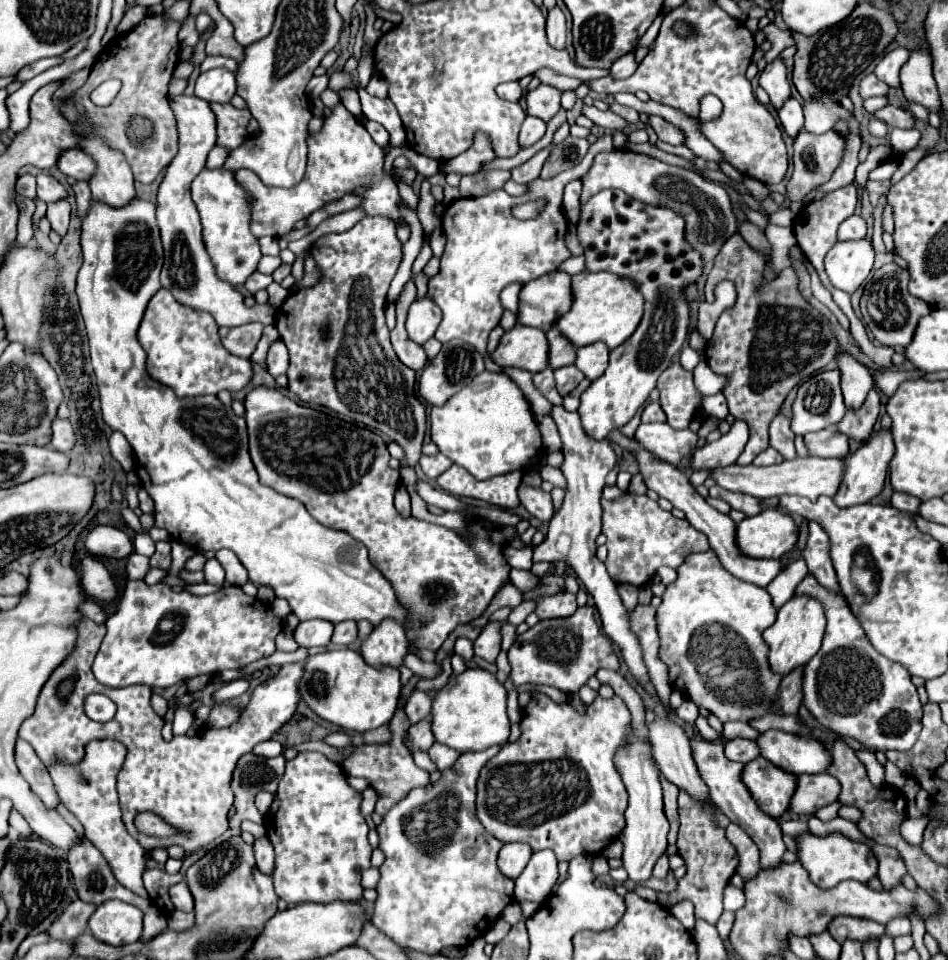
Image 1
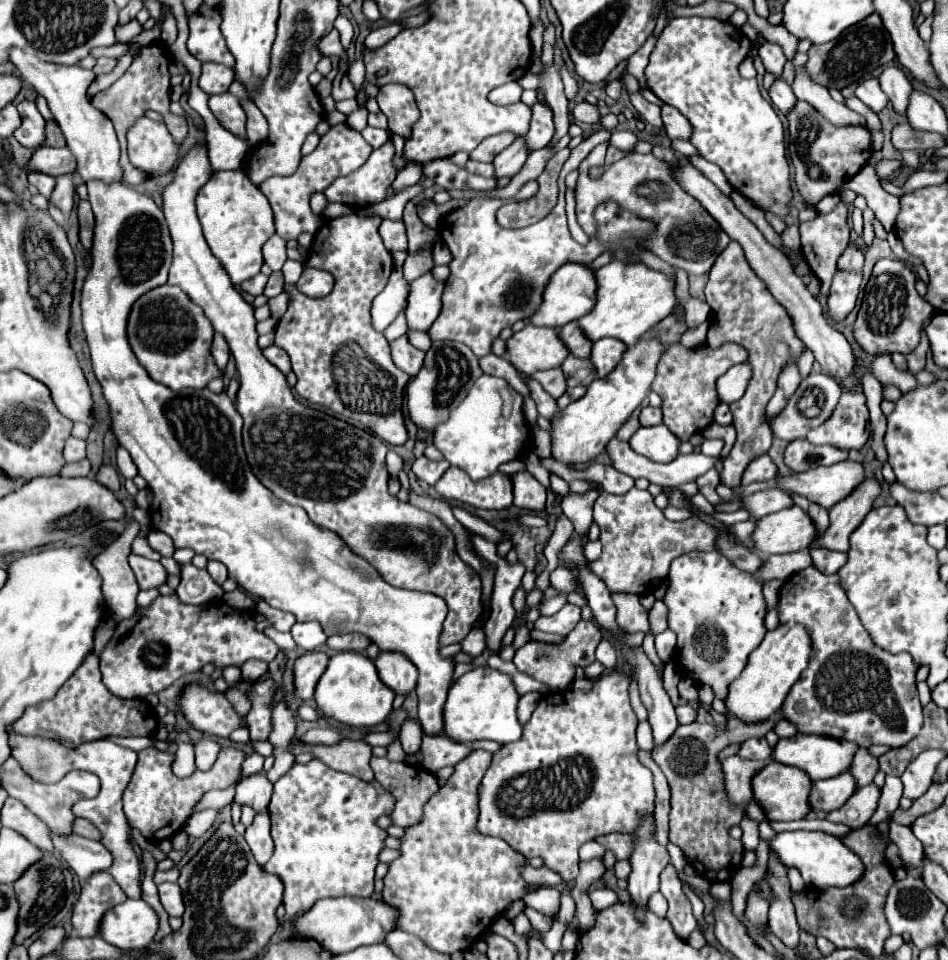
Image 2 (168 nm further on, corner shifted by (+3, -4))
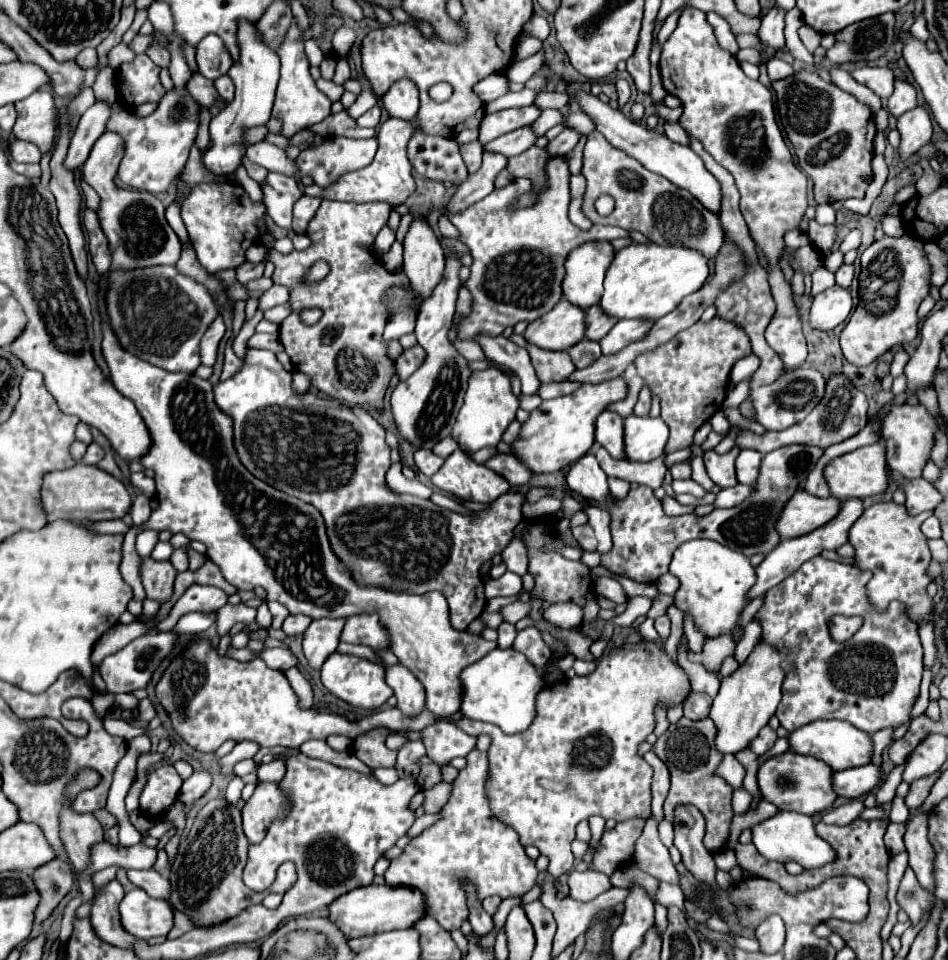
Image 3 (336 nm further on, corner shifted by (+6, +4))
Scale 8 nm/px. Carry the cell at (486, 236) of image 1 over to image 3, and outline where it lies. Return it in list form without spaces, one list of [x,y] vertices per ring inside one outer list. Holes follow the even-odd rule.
[[[555,156],[555,158],[547,160],[545,178],[547,178],[547,182],[537,192],[533,206],[515,206],[519,196],[533,190],[533,184],[529,178],[515,178],[505,188],[495,188],[489,196],[485,196],[477,204],[469,206],[465,212],[449,216],[449,220],[461,232],[461,242],[465,242],[469,246],[471,256],[473,256],[471,276],[465,282],[465,286],[473,294],[473,312],[467,318],[463,318],[463,322],[459,324],[461,340],[471,340],[475,334],[499,336],[507,326],[513,328],[517,322],[533,322],[535,318],[541,318],[541,314],[547,314],[547,310],[551,310],[563,298],[561,282],[565,278],[565,260],[573,248],[577,248],[585,242],[593,242],[593,240],[611,242],[615,238],[629,236],[629,232],[619,226],[593,226],[591,230],[583,232],[569,220],[567,208],[571,202],[571,194],[569,194],[571,174],[567,168],[567,160],[563,156]]]

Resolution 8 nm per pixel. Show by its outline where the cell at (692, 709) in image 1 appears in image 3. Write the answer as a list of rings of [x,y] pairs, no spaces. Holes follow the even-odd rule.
[[[691,692],[687,696],[687,700],[683,702],[683,712],[687,718],[691,720],[699,720],[699,718],[705,718],[709,716],[709,708],[711,708],[711,696],[707,694],[701,694],[701,692]]]

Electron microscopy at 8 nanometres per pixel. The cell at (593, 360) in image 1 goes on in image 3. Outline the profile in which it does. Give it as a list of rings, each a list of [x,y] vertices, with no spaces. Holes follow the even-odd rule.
[[[619,320],[611,332],[599,340],[601,344],[601,352],[607,354],[617,354],[619,350],[623,350],[623,346],[629,346],[631,342],[643,338],[643,334],[647,330],[651,330],[651,326],[655,326],[655,322],[631,322],[631,320]]]

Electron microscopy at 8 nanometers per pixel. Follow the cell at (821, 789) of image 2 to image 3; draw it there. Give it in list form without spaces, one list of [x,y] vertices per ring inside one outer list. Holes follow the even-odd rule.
[[[867,764],[859,768],[849,768],[833,774],[833,788],[839,796],[847,798],[861,798],[869,794],[873,788],[877,788],[883,780],[881,766]]]

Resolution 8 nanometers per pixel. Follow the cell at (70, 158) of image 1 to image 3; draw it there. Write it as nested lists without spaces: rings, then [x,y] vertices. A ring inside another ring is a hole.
[[[15,140],[9,144],[9,152],[11,158],[15,162],[39,162],[41,160],[41,152],[35,144],[31,142],[23,142],[23,140]]]

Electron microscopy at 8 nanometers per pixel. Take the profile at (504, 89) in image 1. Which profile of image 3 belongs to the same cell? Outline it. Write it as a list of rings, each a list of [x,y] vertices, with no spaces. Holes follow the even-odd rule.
[[[491,74],[491,76],[483,78],[481,82],[477,82],[473,88],[475,88],[475,94],[477,94],[485,104],[509,92],[509,88],[507,88],[507,78],[505,78],[503,74]]]

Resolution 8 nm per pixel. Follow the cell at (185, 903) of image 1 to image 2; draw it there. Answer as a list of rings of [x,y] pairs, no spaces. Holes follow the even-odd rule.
[[[160,884],[158,892],[160,892],[160,902],[170,916],[184,914],[184,900],[182,900],[182,892],[178,890],[178,884]]]

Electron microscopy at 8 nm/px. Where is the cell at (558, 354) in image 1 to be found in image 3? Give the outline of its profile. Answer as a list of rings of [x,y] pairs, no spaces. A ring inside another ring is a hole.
[[[599,306],[587,308],[587,330],[585,330],[587,340],[603,338],[603,334],[607,334],[607,330],[611,330],[611,326],[615,326],[615,322],[611,322],[611,318],[607,318],[607,314],[603,314],[603,310],[599,310]]]

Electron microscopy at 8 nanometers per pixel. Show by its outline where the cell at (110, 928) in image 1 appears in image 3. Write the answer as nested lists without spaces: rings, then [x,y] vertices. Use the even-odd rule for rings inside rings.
[[[131,890],[121,900],[121,924],[139,940],[167,936],[173,928],[173,906],[167,900],[151,898],[145,890]]]

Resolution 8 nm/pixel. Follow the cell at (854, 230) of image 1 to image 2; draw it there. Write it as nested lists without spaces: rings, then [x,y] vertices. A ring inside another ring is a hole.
[[[848,242],[846,250],[838,258],[838,268],[842,270],[860,270],[864,264],[864,254],[856,242]]]

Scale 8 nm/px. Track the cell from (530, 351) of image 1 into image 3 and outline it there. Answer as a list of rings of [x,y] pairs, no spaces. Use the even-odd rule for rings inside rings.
[[[563,298],[551,312],[527,326],[525,338],[545,350],[567,350],[583,338],[585,328],[585,308],[571,306]]]

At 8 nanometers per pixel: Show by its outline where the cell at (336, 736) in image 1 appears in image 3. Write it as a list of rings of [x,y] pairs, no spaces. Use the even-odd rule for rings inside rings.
[[[441,720],[433,726],[427,726],[421,732],[427,748],[427,756],[433,758],[433,762],[439,766],[451,762],[457,756],[467,756],[477,744],[475,736],[465,734],[455,724],[453,726],[447,726],[447,724],[453,724],[453,722]]]

